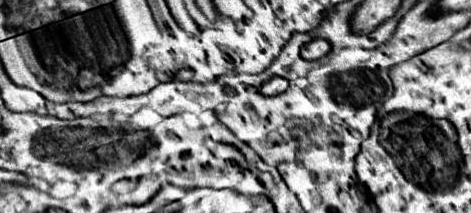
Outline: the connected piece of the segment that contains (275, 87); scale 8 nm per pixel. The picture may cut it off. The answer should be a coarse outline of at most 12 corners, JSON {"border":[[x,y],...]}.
{"border":[[273,77],[261,87],[263,95],[277,95],[289,87],[285,77]]}

